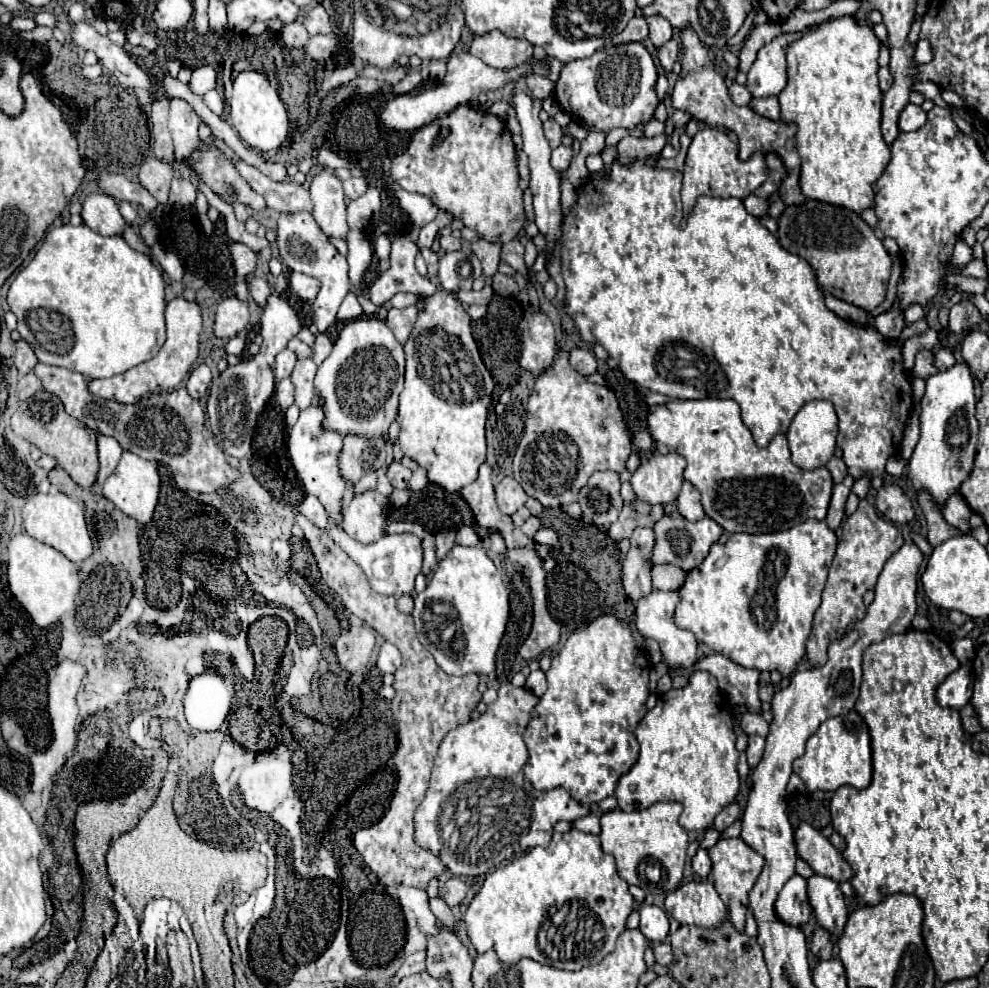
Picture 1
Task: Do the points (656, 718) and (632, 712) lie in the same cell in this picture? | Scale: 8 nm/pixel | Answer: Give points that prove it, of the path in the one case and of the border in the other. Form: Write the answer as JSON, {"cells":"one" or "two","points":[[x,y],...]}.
{"cells":"two","points":[[615,790],[619,784],[619,779],[631,770],[631,767],[639,758],[640,745],[635,737],[635,729],[648,711]]}

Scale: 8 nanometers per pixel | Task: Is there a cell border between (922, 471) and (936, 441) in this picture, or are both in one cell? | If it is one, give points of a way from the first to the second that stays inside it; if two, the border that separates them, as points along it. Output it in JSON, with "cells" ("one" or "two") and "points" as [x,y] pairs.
{"cells":"one","points":[[927,456]]}

